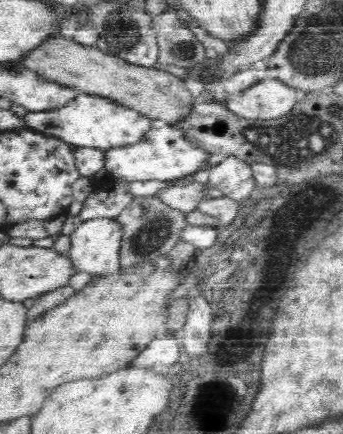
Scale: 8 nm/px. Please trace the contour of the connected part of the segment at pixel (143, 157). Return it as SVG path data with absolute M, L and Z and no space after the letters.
M152 123L144 134L134 142L122 146L113 146L106 151L105 168L107 172L123 176L129 182L140 180L162 180L169 183L180 183L190 180L196 174L210 171L219 162L212 163L214 153L204 145L188 137L184 129L168 123Z

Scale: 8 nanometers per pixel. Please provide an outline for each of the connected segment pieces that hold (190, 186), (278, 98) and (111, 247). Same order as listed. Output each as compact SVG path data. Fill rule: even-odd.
M188 182L188 184L172 184L159 196L172 208L178 208L183 212L196 211L199 204L210 199L210 190L214 190L212 182Z
M264 78L227 100L230 110L240 116L268 120L288 114L298 104L298 89L282 79Z
M96 216L83 220L71 233L70 257L79 271L104 274L121 266L124 223L117 218Z

